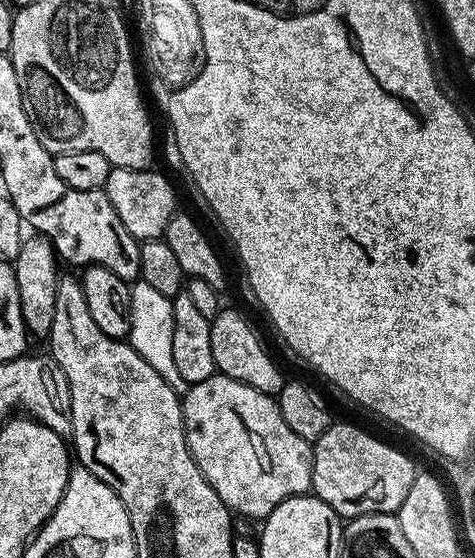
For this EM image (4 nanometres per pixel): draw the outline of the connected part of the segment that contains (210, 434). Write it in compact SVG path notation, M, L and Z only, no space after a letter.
M217 373L206 377L204 381L200 381L198 384L189 386L188 390L183 392L182 406L184 409L186 445L190 449L194 461L198 465L202 477L206 477L206 481L212 486L214 493L218 493L218 497L222 497L222 501L228 506L229 511L235 513L237 516L245 515L248 519L263 521L268 518L270 512L274 509L278 509L278 505L282 505L282 501L286 501L295 495L306 495L311 492L313 444L308 443L302 437L298 437L298 433L294 433L294 429L290 429L290 425L286 425L286 421L282 421L280 407L276 404L273 396L262 393L258 389L254 389L242 381L234 381L234 377L226 377L225 375Z

